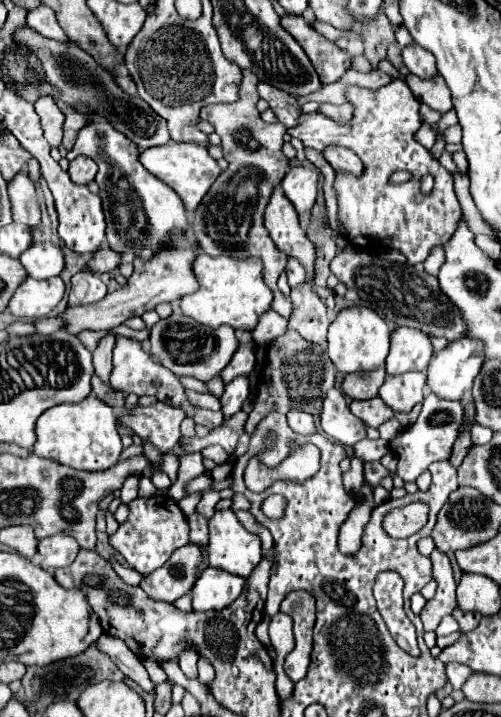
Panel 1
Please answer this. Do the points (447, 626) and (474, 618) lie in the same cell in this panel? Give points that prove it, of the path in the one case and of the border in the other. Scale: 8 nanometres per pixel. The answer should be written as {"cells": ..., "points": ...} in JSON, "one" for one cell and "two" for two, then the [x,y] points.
{"cells":"two","points":[[452,614],[455,617],[456,621],[458,621],[459,623],[460,632]]}

